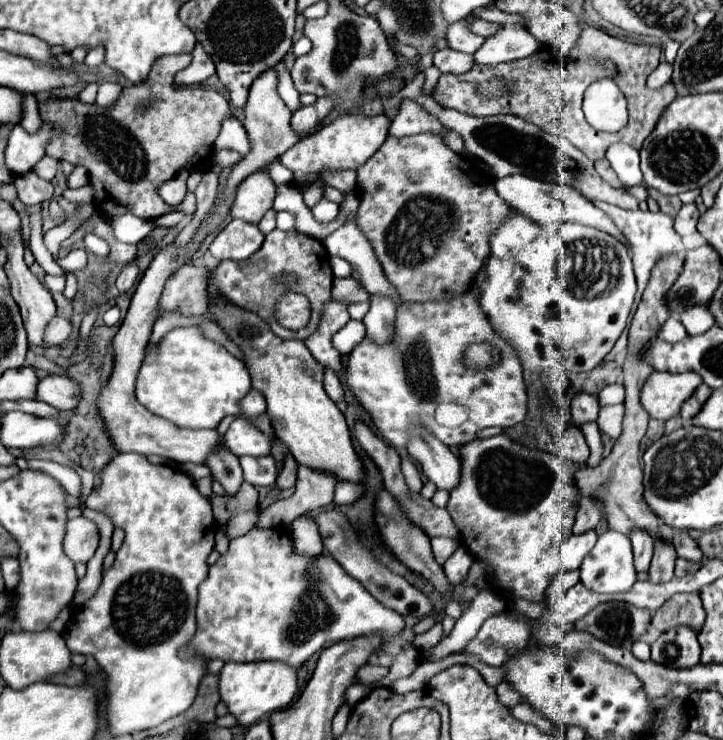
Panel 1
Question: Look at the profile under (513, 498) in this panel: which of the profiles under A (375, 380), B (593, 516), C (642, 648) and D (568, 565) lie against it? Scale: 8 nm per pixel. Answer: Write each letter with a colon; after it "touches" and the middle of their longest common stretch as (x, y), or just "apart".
A: touches (468, 442)
B: touches (574, 520)
C: apart
D: touches (560, 550)

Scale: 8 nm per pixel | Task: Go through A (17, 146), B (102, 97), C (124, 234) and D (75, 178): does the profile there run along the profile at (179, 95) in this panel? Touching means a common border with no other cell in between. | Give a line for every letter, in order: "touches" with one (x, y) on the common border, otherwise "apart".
A: touches (47, 143)
B: touches (119, 95)
C: touches (132, 213)
D: touches (86, 170)

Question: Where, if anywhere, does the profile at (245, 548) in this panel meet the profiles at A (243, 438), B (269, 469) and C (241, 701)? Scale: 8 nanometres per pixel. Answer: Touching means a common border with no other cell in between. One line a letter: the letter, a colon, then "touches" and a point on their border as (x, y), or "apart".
A: apart
B: apart
C: touches (262, 660)

